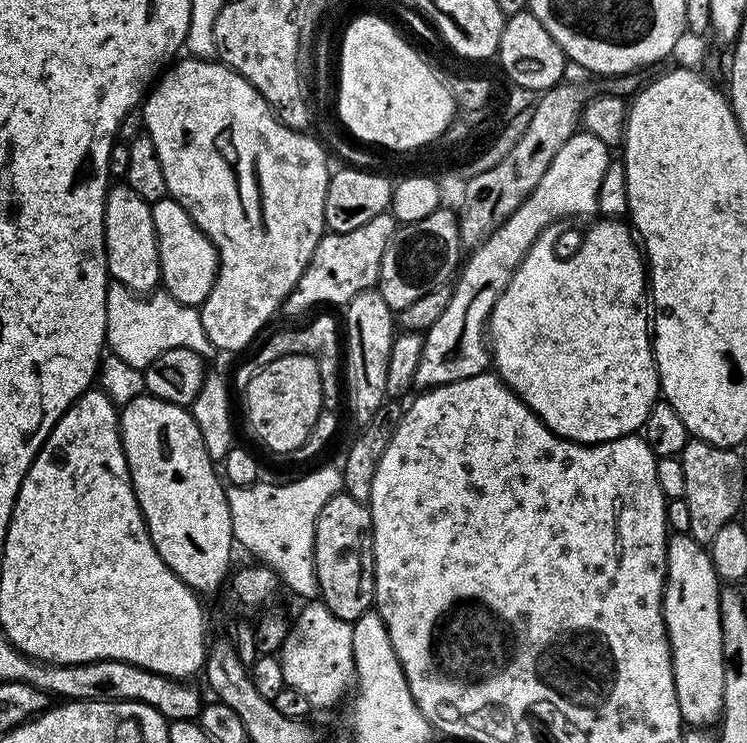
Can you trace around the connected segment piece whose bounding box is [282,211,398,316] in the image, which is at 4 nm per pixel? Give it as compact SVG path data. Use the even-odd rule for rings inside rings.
M391 211L370 218L366 226L349 232L328 232L320 237L318 246L292 292L284 299L283 311L292 316L300 316L307 308L315 304L340 304L347 306L358 294L375 289L380 283L382 254L392 240L398 227L398 221Z

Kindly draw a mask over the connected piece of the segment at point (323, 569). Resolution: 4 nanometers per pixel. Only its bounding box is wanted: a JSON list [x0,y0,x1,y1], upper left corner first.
[314,492,376,622]

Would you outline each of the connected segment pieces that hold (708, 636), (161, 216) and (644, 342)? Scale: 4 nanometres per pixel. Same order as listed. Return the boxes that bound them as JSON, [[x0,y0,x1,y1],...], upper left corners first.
[[664,534,723,726],[152,198,220,306],[486,219,660,444]]

